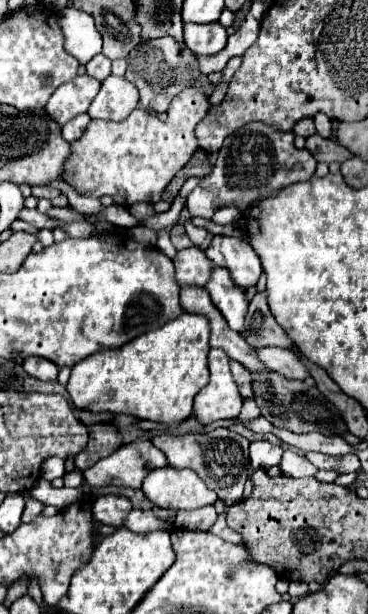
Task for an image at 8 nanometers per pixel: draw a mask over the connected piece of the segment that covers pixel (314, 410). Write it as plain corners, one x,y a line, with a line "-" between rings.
254,371
252,373
252,389
256,405
260,407
262,417
266,417
274,427
288,429
292,433
312,433
318,431
322,435
348,435
348,427
342,419
342,413
316,389
306,385
298,379
284,379
280,373
268,373
268,371

